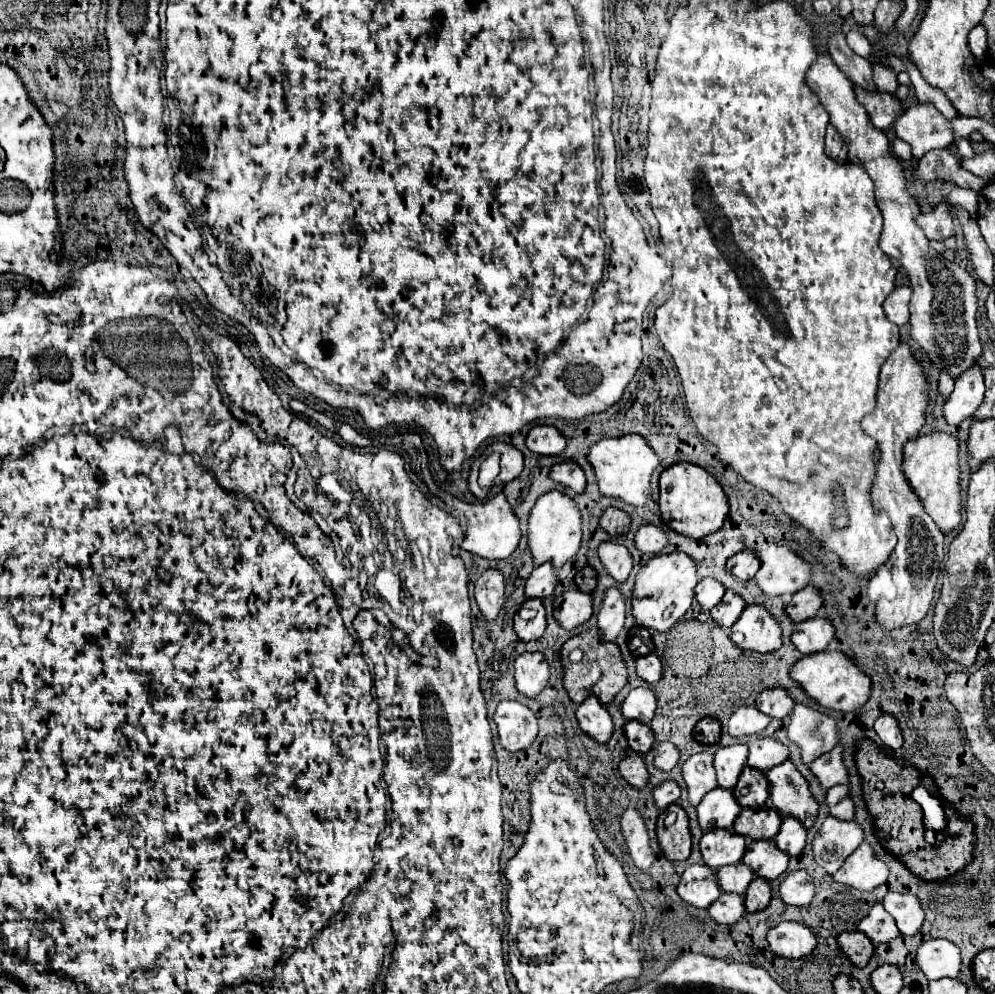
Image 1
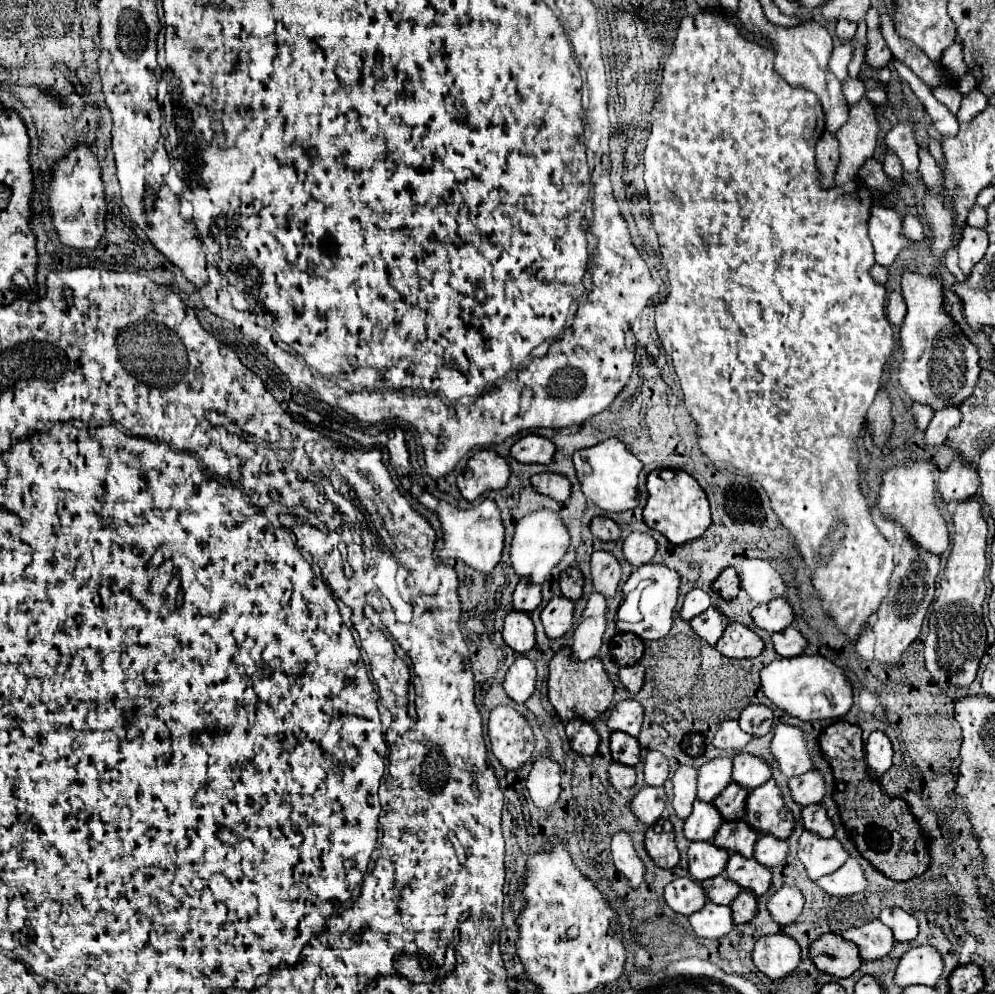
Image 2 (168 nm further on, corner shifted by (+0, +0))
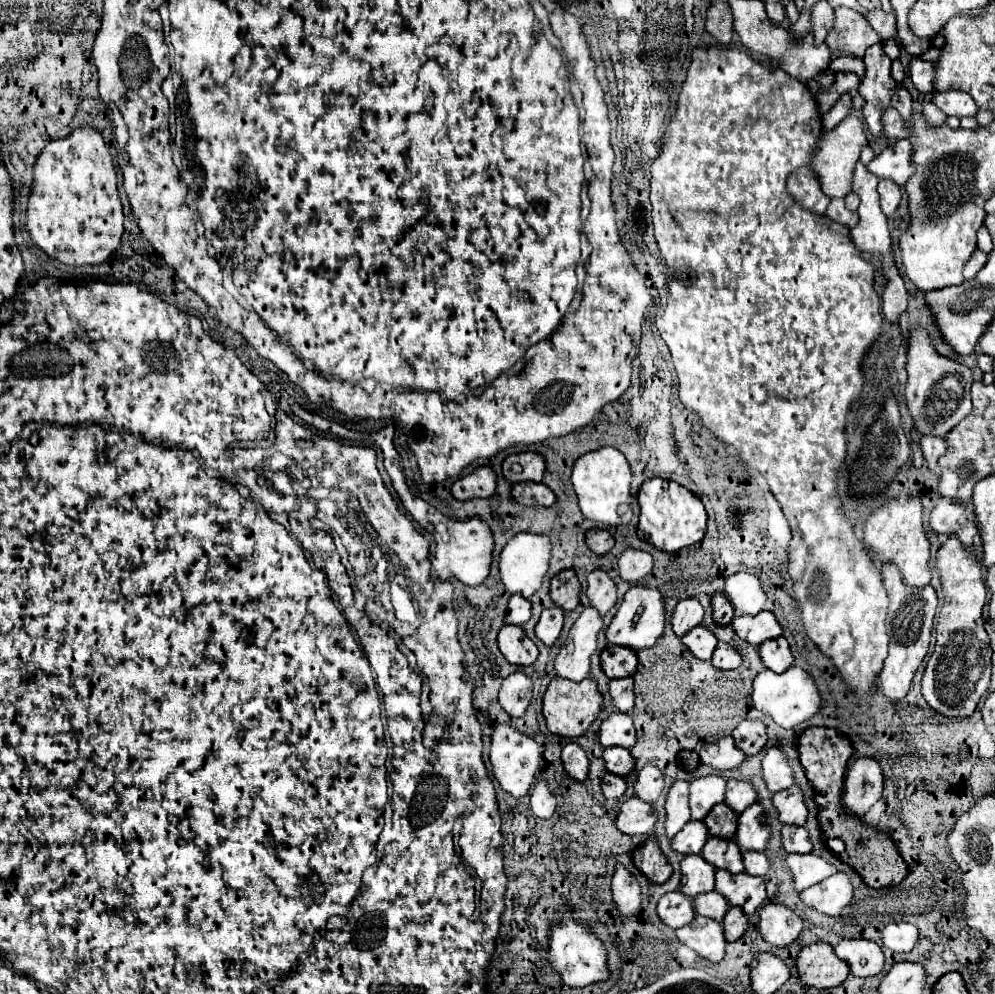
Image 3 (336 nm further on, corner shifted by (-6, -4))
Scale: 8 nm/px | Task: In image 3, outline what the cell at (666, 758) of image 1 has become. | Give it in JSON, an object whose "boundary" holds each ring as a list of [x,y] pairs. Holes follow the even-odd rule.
{"boundary":[[[646,765],[638,771],[636,783],[634,783],[634,793],[638,799],[646,803],[656,803],[662,789],[664,789],[664,779],[654,765]]]}

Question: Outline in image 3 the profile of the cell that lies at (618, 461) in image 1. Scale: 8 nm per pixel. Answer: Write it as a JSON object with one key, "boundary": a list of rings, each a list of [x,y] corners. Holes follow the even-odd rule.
{"boundary":[[[602,447],[602,449],[582,455],[580,459],[576,459],[570,479],[572,479],[574,491],[578,495],[578,507],[586,519],[602,523],[602,525],[630,523],[630,519],[632,519],[632,509],[630,509],[632,471],[630,471],[626,457],[618,449]]]}

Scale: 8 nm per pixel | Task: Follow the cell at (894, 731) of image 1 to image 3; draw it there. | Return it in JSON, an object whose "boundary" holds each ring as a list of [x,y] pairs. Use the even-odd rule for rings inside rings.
{"boundary":[[[856,759],[846,771],[842,805],[854,817],[864,817],[868,809],[882,797],[884,775],[882,767],[874,759]]]}

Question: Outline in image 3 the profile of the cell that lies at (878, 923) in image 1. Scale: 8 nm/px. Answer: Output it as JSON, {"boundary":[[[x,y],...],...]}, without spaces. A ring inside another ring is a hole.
{"boundary":[[[844,939],[834,945],[834,951],[840,959],[846,959],[850,975],[854,977],[872,977],[882,973],[884,953],[882,947],[866,939]]]}

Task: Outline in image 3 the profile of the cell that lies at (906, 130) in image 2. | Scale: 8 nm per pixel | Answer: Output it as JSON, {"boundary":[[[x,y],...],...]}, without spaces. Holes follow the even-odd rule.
{"boundary":[[[902,139],[894,147],[886,147],[878,157],[874,157],[866,165],[866,169],[874,173],[878,179],[890,179],[896,185],[904,187],[910,175],[914,175],[914,165],[910,157],[912,157],[912,145]]]}

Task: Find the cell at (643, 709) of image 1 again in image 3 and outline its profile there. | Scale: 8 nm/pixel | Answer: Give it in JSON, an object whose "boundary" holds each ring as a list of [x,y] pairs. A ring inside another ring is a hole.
{"boundary":[[[628,713],[608,715],[598,729],[598,741],[604,749],[606,747],[632,749],[636,743],[636,731],[634,731],[632,717]]]}

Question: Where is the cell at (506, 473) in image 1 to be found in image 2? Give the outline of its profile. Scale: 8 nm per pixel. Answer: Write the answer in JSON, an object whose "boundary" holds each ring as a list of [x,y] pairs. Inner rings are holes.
{"boundary":[[[492,449],[474,453],[474,457],[468,461],[468,467],[474,471],[474,475],[472,475],[472,479],[466,481],[466,487],[460,487],[462,495],[468,501],[474,501],[476,497],[480,497],[486,491],[506,487],[506,483],[510,479],[508,461]]]}

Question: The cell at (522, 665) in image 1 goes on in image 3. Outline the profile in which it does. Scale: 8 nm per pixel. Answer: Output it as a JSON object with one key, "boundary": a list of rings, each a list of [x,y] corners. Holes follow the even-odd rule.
{"boundary":[[[516,671],[502,681],[498,703],[510,717],[522,717],[530,699],[532,699],[532,681],[522,671]]]}

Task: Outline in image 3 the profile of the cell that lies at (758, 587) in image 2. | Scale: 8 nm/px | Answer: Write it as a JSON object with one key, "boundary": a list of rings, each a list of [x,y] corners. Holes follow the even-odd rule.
{"boundary":[[[740,571],[726,579],[722,587],[724,597],[730,599],[736,615],[756,615],[766,605],[766,593],[756,575]]]}

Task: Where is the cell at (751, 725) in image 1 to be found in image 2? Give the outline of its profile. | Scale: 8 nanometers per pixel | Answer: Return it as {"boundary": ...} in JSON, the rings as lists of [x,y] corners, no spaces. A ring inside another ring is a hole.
{"boundary":[[[728,719],[728,721],[722,721],[718,733],[714,735],[712,739],[712,745],[718,747],[718,749],[742,749],[754,735],[746,735],[740,727],[738,727],[738,721],[736,719]]]}

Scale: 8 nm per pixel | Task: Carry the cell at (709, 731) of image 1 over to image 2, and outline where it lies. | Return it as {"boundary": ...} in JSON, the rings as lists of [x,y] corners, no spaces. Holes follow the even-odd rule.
{"boundary":[[[690,733],[684,737],[684,743],[682,743],[682,749],[690,755],[690,757],[696,757],[696,755],[702,755],[704,749],[706,749],[706,737],[700,735],[700,733]]]}

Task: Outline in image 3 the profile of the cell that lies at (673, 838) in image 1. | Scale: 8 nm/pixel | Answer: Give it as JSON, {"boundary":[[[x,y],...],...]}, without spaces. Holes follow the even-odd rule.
{"boundary":[[[650,835],[642,845],[638,845],[632,851],[632,863],[648,881],[658,883],[658,885],[664,883],[672,875],[672,867],[664,859],[654,835]]]}

